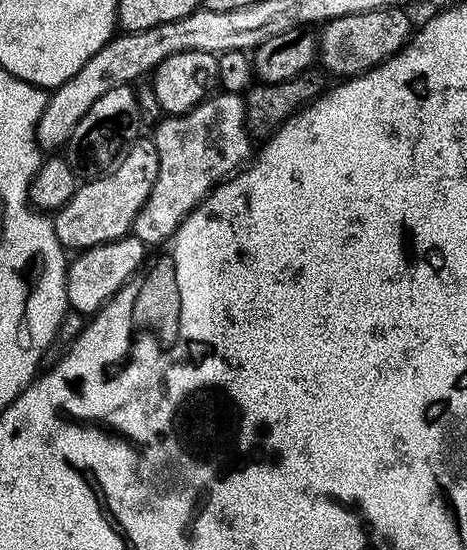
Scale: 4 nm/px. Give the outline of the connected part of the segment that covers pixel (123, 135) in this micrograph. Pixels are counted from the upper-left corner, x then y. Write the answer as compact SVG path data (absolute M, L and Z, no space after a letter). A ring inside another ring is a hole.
M130 85L112 87L112 91L100 95L100 99L96 99L96 103L88 107L88 115L84 115L80 123L76 123L68 142L68 160L75 170L87 169L87 174L97 174L123 152L127 143L139 136L138 129L140 130L140 120L135 90Z

